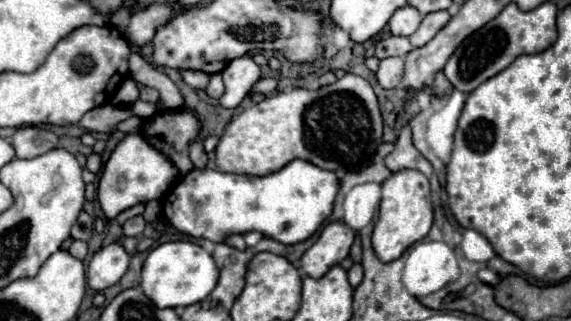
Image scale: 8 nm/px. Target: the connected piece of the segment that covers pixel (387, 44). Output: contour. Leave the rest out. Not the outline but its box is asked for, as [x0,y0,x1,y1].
[376,37,412,59]

